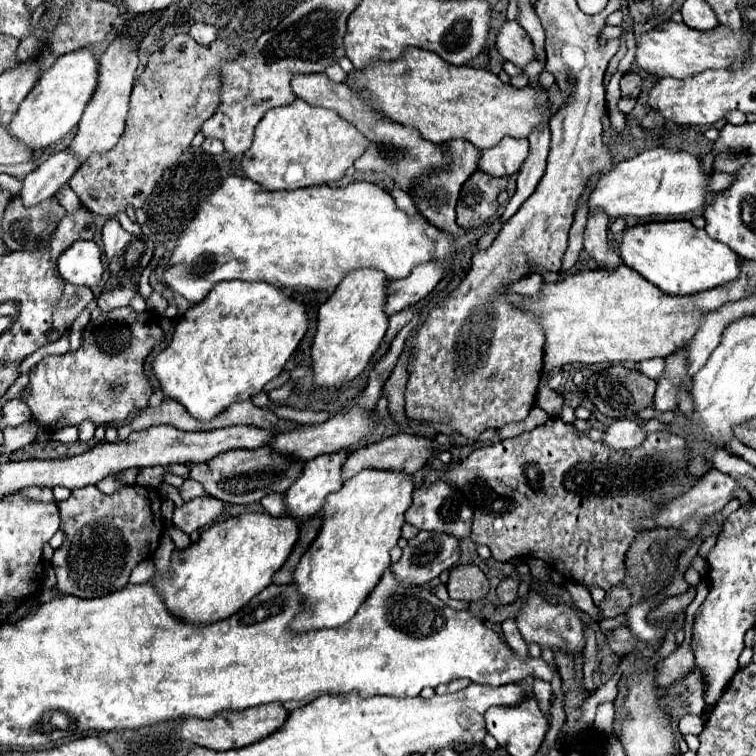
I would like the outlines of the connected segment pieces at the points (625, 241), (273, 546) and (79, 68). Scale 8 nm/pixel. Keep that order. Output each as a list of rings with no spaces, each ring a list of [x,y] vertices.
[[[648,221],[624,229],[620,243],[622,263],[670,295],[694,295],[724,285],[740,275],[740,257],[724,243],[714,241],[690,221]]]
[[[242,513],[238,517],[230,517],[226,521],[214,523],[206,529],[196,543],[186,549],[172,551],[172,578],[156,577],[154,587],[164,597],[168,611],[194,625],[210,625],[222,619],[228,619],[236,611],[240,611],[254,595],[258,595],[264,587],[272,583],[272,575],[282,567],[288,559],[294,543],[298,539],[298,523],[290,517],[272,517],[268,513]]]
[[[78,49],[56,59],[56,63],[42,73],[40,81],[26,95],[22,105],[16,111],[16,117],[8,125],[8,133],[28,145],[28,149],[38,151],[54,145],[70,129],[74,129],[82,117],[84,107],[88,105],[98,77],[98,61],[90,49]]]

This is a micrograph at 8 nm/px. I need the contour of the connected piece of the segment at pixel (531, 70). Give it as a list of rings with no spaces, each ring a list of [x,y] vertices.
[[[530,61],[530,63],[524,67],[524,73],[530,77],[530,85],[534,85],[534,87],[538,89],[538,93],[546,93],[546,89],[542,89],[542,87],[538,85],[538,75],[540,75],[542,69],[544,69],[544,63],[542,63],[542,61]]]

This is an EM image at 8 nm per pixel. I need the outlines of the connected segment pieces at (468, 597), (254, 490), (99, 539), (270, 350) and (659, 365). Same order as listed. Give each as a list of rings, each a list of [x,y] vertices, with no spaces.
[[[456,565],[454,569],[450,569],[450,579],[446,587],[452,599],[474,603],[482,601],[488,595],[490,583],[476,565]]]
[[[260,447],[260,449],[230,449],[208,461],[186,465],[190,469],[188,479],[200,481],[200,485],[204,485],[210,497],[216,497],[232,505],[248,505],[260,501],[268,493],[284,493],[292,485],[292,481],[300,477],[304,463],[288,455],[278,455],[268,451],[266,447]]]
[[[94,485],[74,489],[66,501],[58,503],[64,533],[64,543],[52,557],[58,591],[90,599],[126,587],[132,569],[158,547],[166,526],[160,508],[161,497],[150,487],[128,485],[112,495],[104,495]]]
[[[224,281],[178,319],[172,341],[152,359],[152,373],[164,397],[182,403],[194,419],[210,421],[228,409],[228,405],[258,395],[268,381],[278,377],[306,329],[308,317],[304,305],[284,297],[280,289],[266,282]]]
[[[648,359],[648,361],[642,361],[642,363],[636,363],[636,369],[652,379],[658,379],[664,371],[664,359]]]

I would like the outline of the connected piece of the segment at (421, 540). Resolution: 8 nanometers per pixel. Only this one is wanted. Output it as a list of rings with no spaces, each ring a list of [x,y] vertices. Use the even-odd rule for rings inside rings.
[[[420,531],[410,539],[398,563],[390,567],[396,581],[404,587],[418,587],[436,579],[442,571],[456,565],[460,545],[456,537],[446,533]]]

